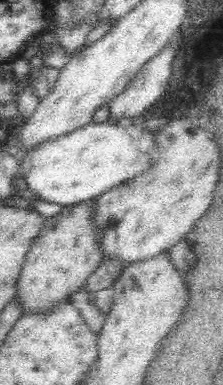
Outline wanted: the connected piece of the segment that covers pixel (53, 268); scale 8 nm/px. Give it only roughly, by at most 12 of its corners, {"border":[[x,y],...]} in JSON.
{"border":[[99,196],[44,218],[18,295],[68,302],[105,256]]}

